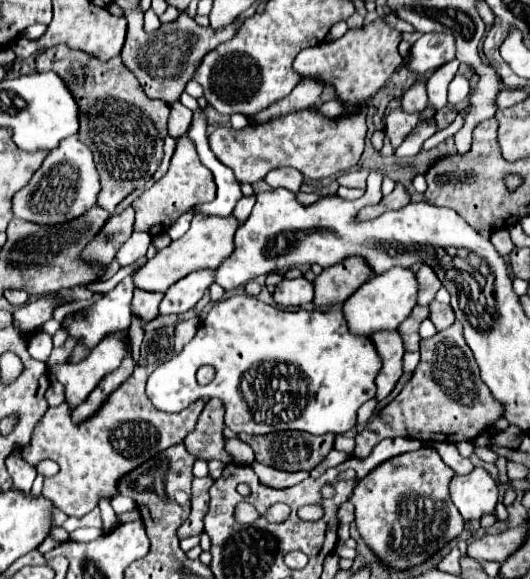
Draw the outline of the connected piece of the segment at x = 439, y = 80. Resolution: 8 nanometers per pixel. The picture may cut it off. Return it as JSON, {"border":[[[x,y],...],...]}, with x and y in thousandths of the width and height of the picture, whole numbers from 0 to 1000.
{"border":[[[864,102],[849,105],[826,117],[823,126],[811,130],[808,136],[808,185],[815,192],[830,192],[845,178],[845,147],[857,136],[864,123]]]}

